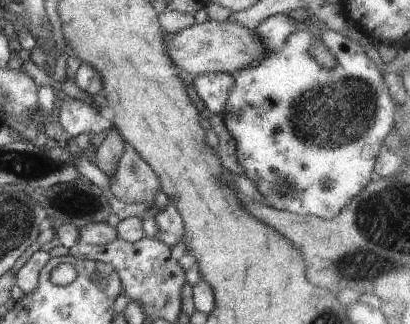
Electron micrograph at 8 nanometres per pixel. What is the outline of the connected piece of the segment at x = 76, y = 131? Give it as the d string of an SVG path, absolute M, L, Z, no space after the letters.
M65 96L56 104L55 119L60 121L67 135L79 136L83 132L99 132L103 127L112 125L112 122L101 116L91 104Z

